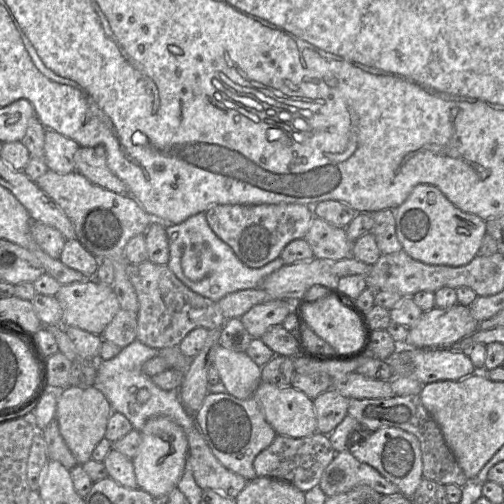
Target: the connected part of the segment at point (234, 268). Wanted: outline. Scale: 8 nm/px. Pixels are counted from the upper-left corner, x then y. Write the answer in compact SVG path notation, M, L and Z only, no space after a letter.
M205 212L190 216L181 223L166 225L166 233L169 240L167 267L193 292L214 302L235 291L260 287L265 277L284 265L278 257L260 268L246 266L231 247L212 231Z

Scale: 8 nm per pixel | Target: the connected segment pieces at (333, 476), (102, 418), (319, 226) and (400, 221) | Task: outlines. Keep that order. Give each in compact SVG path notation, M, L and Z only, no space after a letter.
M348 450L337 452L324 470L318 485L327 497L350 491L358 486L369 486L381 495L400 493L399 488L385 479L376 469L357 460Z
M67 386L58 392L55 419L66 445L70 449L78 465L91 459L95 446L103 439L108 418L113 412L109 401L95 386Z
M321 218L312 219L304 239L315 258L339 261L351 256L353 243L348 240L345 228L333 226Z
M419 184L415 186L408 198L397 208L397 209L384 209L384 210L395 210L395 223L396 223L396 236L398 241L402 244L402 250L407 253L411 258L423 262L425 264L432 265L448 265L452 267L459 267L471 262L481 246L482 239L486 234L486 221L481 219L475 214L463 212L457 208L448 198L435 186L429 184Z

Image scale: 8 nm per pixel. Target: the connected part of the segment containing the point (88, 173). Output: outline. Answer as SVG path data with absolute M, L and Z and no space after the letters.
M103 146L79 147L74 155L75 172L90 182L117 194L129 194L126 184L111 172Z

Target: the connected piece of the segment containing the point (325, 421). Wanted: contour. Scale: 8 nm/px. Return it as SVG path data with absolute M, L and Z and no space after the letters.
M330 388L319 394L313 405L316 413L317 432L329 435L348 415L349 399Z

